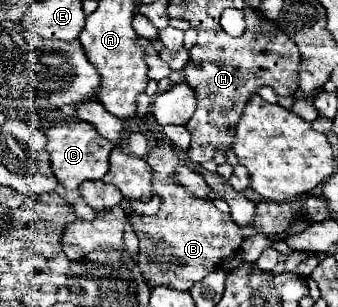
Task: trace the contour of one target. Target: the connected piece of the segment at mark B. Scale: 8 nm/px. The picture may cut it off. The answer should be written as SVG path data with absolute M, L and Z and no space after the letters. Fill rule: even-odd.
M169 143L153 147L147 157L147 163L153 171L151 181L157 193L161 195L161 207L159 213L153 217L133 213L131 223L133 223L133 231L139 237L137 265L141 267L143 277L151 289L159 285L167 285L179 291L189 291L195 281L203 279L209 271L219 267L227 257L235 255L245 237L258 233L265 235L283 233L289 229L295 217L299 217L299 213L305 211L303 201L287 201L287 203L265 201L257 204L252 224L240 227L231 219L231 215L221 213L213 205L213 201L197 199L185 187L175 183L173 169L181 165L175 147L171 147Z

